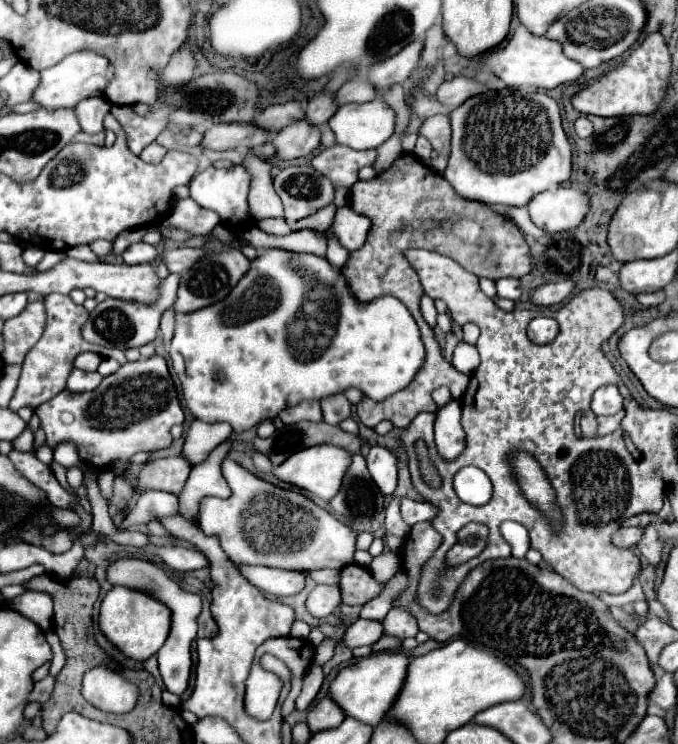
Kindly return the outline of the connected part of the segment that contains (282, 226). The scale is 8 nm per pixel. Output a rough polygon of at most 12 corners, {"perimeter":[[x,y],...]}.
{"perimeter":[[263,219],[257,221],[257,227],[285,235],[291,227],[285,219]]}

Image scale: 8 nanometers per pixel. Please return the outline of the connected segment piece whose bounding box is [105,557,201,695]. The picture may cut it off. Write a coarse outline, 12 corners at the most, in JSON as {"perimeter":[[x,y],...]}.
{"perimeter":[[123,557],[105,579],[169,607],[157,653],[165,687],[181,695],[191,673],[201,595],[151,561]]}

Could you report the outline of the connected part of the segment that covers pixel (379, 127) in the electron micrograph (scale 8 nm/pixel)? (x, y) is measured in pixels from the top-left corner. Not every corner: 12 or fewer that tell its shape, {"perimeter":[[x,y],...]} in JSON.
{"perimeter":[[383,101],[347,103],[329,119],[339,145],[375,149],[393,135]]}

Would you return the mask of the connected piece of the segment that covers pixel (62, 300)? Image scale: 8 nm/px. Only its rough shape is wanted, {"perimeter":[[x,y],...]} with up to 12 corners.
{"perimeter":[[69,295],[43,299],[47,323],[9,403],[35,409],[63,391],[79,353],[127,361],[83,339],[89,319]]}

